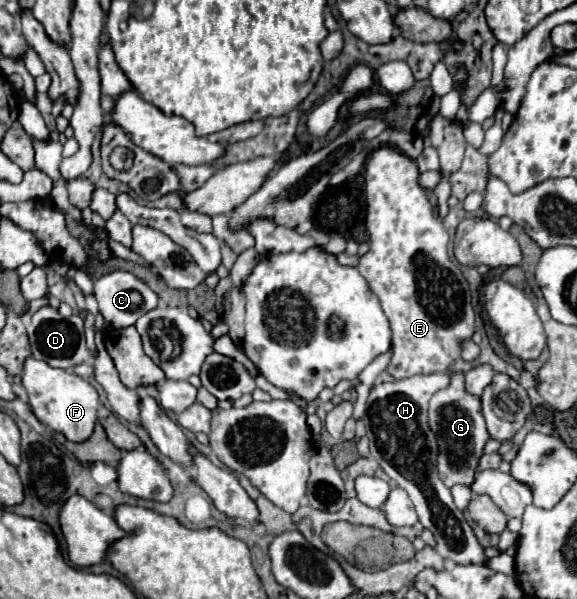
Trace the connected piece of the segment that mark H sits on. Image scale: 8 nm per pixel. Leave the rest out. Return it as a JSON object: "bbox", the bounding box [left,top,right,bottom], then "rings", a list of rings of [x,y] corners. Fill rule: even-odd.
{"bbox":[364,374,486,564],"rings":[[[416,374],[404,380],[394,380],[394,382],[384,382],[380,386],[374,386],[370,390],[370,408],[364,414],[364,424],[366,424],[366,436],[370,440],[370,454],[372,458],[380,464],[380,468],[400,486],[408,492],[416,512],[418,512],[418,522],[430,530],[436,536],[436,552],[452,560],[456,564],[484,564],[486,556],[482,552],[482,546],[478,544],[470,524],[466,522],[464,514],[454,506],[450,488],[444,486],[444,482],[438,476],[438,442],[436,434],[428,426],[428,402],[434,392],[446,388],[450,384],[452,374]]]}

